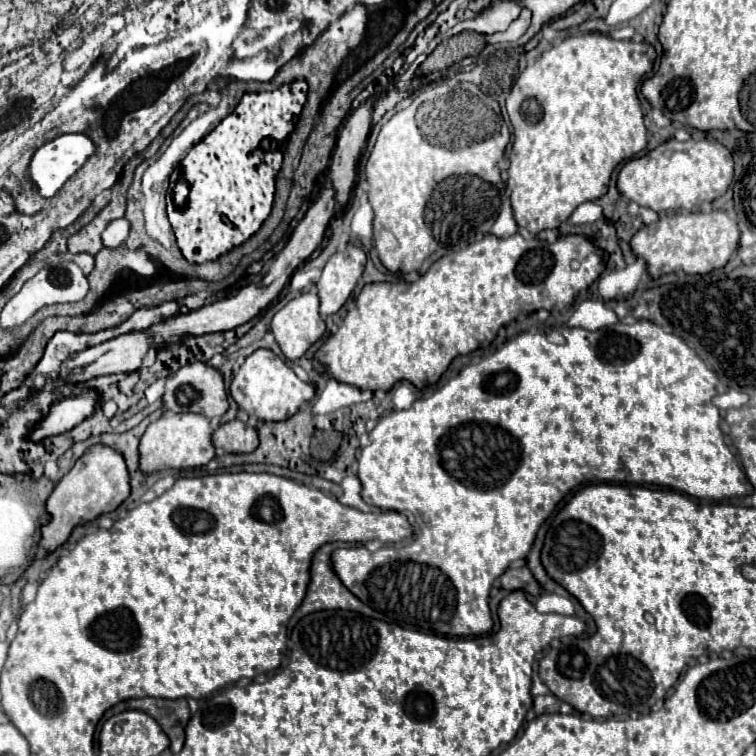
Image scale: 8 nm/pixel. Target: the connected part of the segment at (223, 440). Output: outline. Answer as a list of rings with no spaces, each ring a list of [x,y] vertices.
[[[235,418],[231,422],[221,424],[213,432],[213,444],[223,452],[233,452],[233,454],[253,452],[259,446],[259,436],[253,426]]]

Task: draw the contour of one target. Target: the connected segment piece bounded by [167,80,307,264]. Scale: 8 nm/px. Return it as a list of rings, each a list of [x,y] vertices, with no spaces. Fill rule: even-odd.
[[[297,80],[293,84],[285,84],[273,92],[245,92],[239,104],[203,138],[203,142],[195,144],[181,164],[169,176],[169,192],[167,192],[167,216],[175,232],[175,238],[183,256],[191,264],[201,264],[207,260],[215,260],[221,254],[237,248],[247,238],[251,238],[265,218],[271,212],[273,194],[275,194],[275,176],[281,168],[283,150],[287,138],[301,114],[307,96],[307,82]]]

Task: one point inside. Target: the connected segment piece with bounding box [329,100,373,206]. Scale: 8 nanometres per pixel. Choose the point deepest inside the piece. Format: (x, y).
(342, 171)

